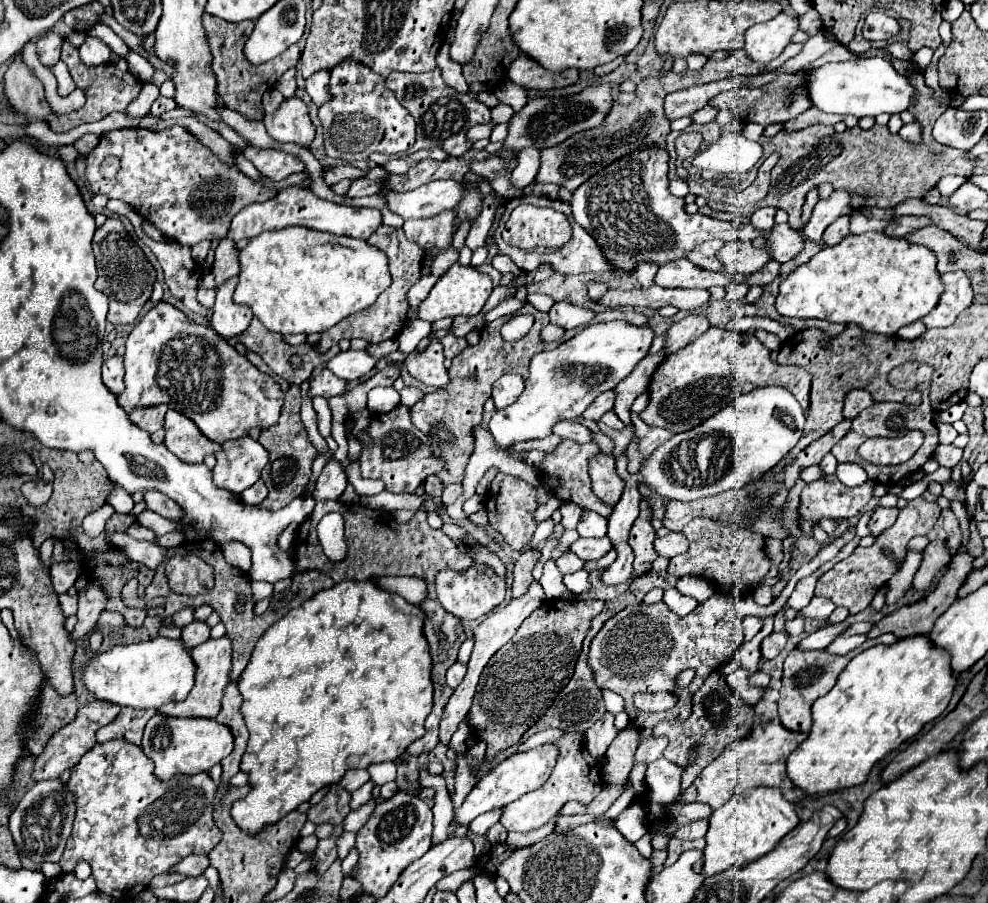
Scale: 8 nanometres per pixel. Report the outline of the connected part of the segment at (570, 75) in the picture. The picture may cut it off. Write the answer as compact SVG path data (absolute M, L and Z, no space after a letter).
M520 53L508 67L508 79L526 89L552 89L552 87L566 87L576 83L578 71L570 67L560 73L554 73L544 69L532 57Z

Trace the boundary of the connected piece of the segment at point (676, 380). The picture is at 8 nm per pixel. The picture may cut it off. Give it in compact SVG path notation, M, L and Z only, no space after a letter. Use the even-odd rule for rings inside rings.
M710 327L706 333L702 333L700 339L660 363L660 367L652 375L652 383L648 389L650 405L640 413L640 417L646 423L664 427L672 433L690 431L704 419L718 413L738 395L764 385L786 387L798 399L806 413L810 395L808 371L796 365L790 367L772 361L768 355L768 347L762 345L754 335Z

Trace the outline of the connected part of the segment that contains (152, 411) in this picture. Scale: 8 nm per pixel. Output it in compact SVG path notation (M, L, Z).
M152 405L152 407L136 407L130 413L130 421L142 429L146 429L148 433L154 433L158 429L162 429L164 425L164 415L166 415L168 407L166 405Z

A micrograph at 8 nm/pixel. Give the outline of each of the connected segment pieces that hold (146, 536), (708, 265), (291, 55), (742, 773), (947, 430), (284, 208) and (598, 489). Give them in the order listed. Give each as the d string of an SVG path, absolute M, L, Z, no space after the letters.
M137 521L130 526L130 528L127 531L127 534L129 534L130 537L134 539L146 540L153 543L155 542L156 539L156 535L152 530L143 527Z
M706 241L698 247L694 247L694 251L688 255L688 261L692 261L694 265L702 267L702 269L708 269L708 271L722 271L724 269L724 263L718 261L718 251L724 247L726 243L724 241Z
M204 13L204 27L206 27L208 43L210 43L212 55L214 55L212 69L218 77L218 95L222 97L222 103L228 109L240 111L248 119L262 119L264 117L262 95L272 87L270 79L280 79L288 69L295 67L302 51L294 44L278 57L274 57L272 61L266 61L262 65L252 65L244 57L244 45L246 45L246 39L250 37L250 33L254 29L254 21L230 23L230 21L224 21L224 19L218 19L214 15Z
M768 689L760 703L754 705L754 727L746 739L736 741L728 749L722 751L718 759L714 759L694 783L682 793L682 801L700 801L708 803L712 809L722 807L732 795L744 793L754 787L770 787L778 791L794 791L796 785L790 781L786 773L788 755L800 747L800 743L808 737L808 733L796 733L786 729L778 717L778 691Z
M942 423L937 425L939 431L939 443L951 444L957 437L957 431L951 424Z
M284 187L274 199L264 203L252 203L244 207L238 215L234 215L232 225L228 229L228 237L232 241L240 241L240 239L256 237L264 231L286 229L292 225L302 225L316 231L328 231L334 235L350 235L356 239L368 239L382 225L382 213L378 209L368 209L368 207L346 207L346 205L330 203L316 197L310 189Z
M596 455L590 463L590 477L592 477L592 487L594 493L608 505L616 505L622 491L624 491L624 481L616 475L614 471L614 457L606 455Z

